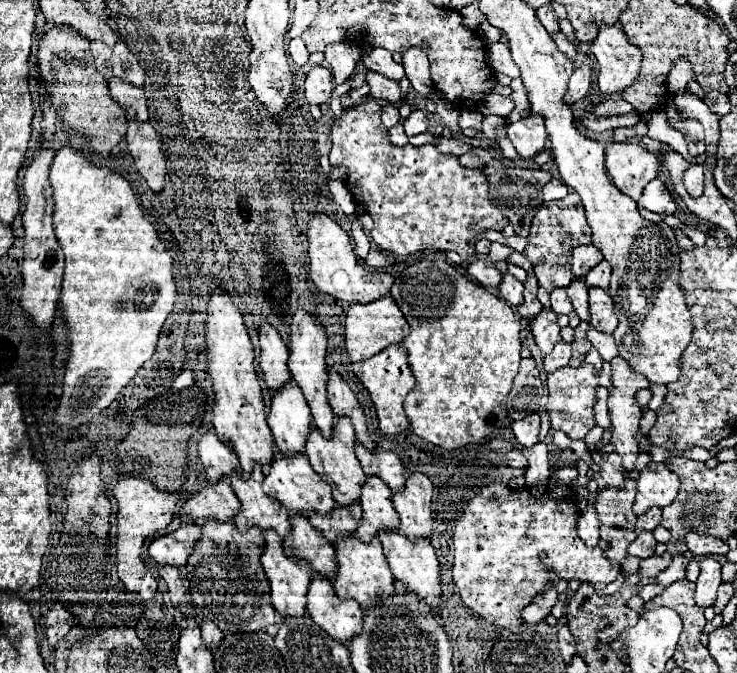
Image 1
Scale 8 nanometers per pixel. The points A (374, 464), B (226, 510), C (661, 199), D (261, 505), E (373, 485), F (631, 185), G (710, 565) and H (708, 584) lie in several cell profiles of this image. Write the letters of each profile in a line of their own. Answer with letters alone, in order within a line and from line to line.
A
B
C
D
E
F
G H

